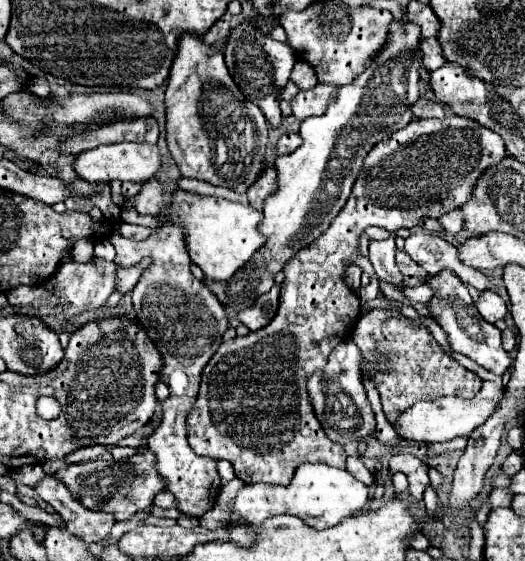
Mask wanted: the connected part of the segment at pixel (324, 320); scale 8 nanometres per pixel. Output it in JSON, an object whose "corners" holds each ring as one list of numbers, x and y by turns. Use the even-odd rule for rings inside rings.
{"corners":[[446,115,444,119,420,119,410,121,408,127,396,131,378,143,364,161,364,171,352,187,352,195,344,209,334,217,330,227,308,247,302,247,286,265,280,291,280,307,276,317,260,331,236,337,228,343,220,343,204,367,198,399,188,415,188,443,198,455,212,459,226,459,232,463,236,477,244,483,276,483,288,485,294,471,302,463,326,463,344,469,346,453,340,445,332,443,320,427,312,399,308,397,308,379,314,371,324,369,328,353,342,341,346,341,360,317,360,299,346,285,344,271,354,257,360,257,360,235,368,225,382,229,414,227,424,217,440,217,464,203,472,195,472,183,484,173,486,167,506,157,504,141,492,129,458,115]]}

